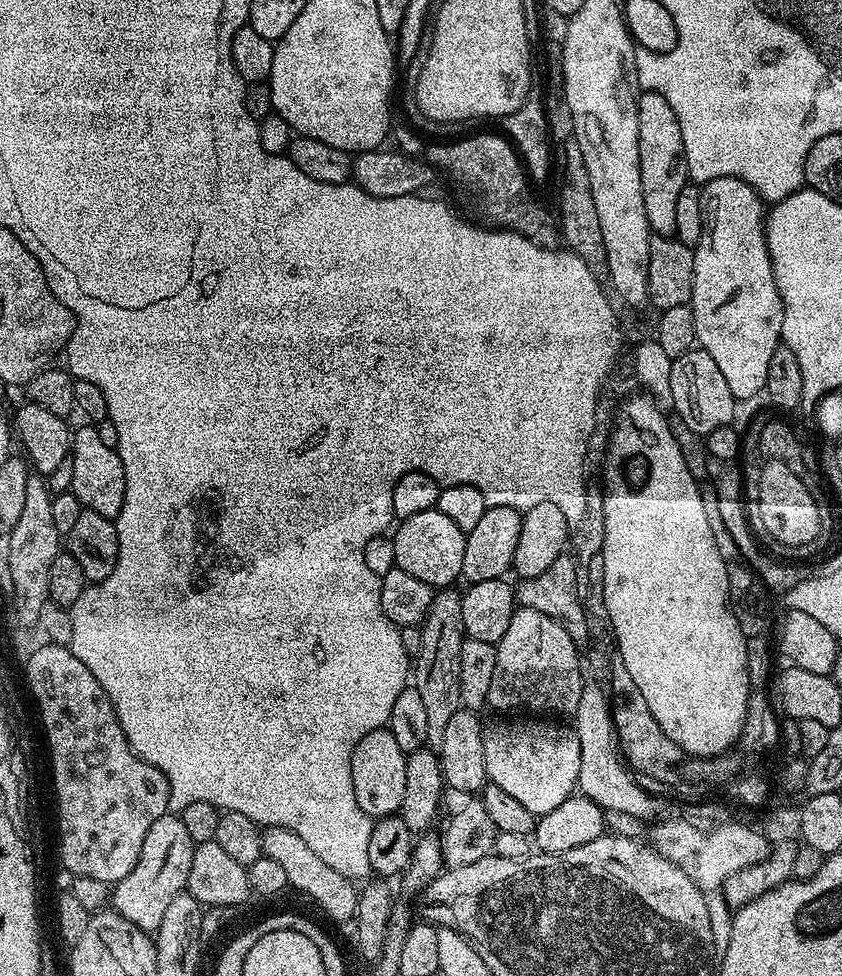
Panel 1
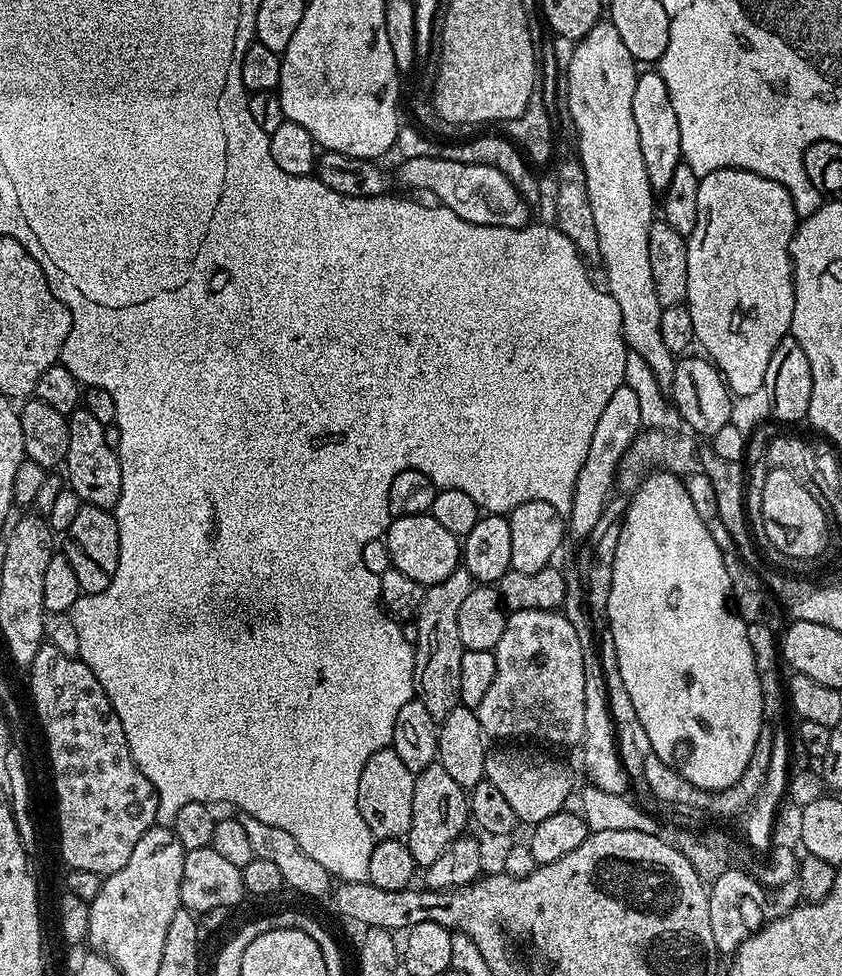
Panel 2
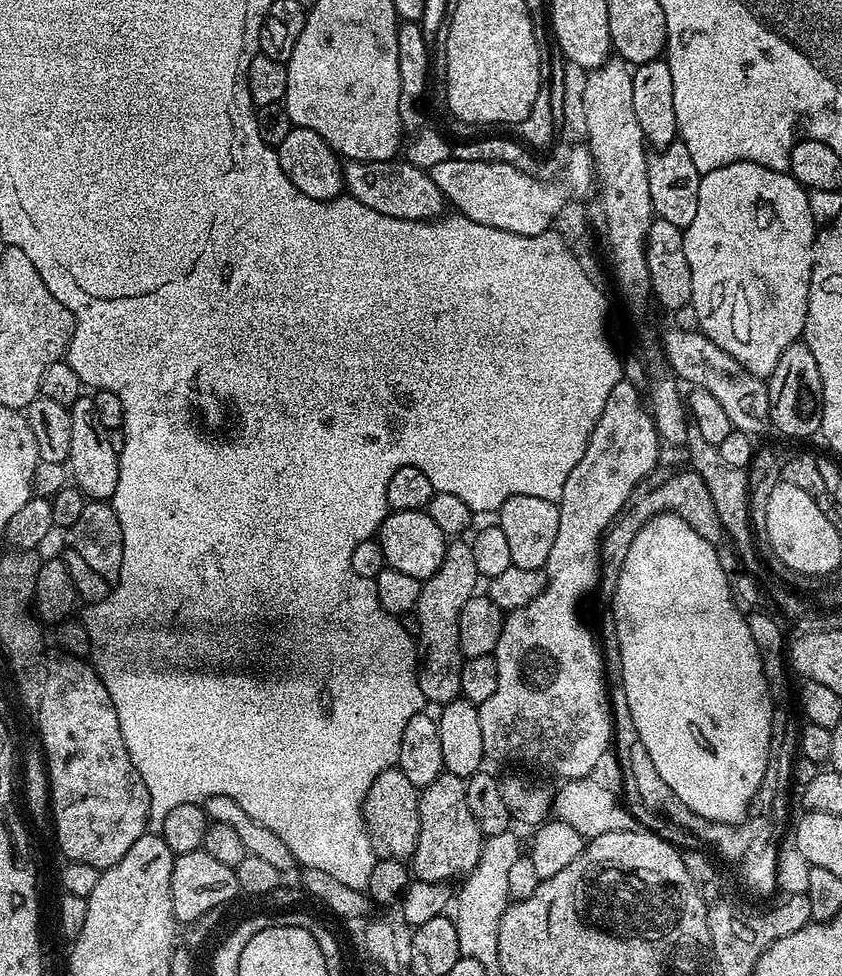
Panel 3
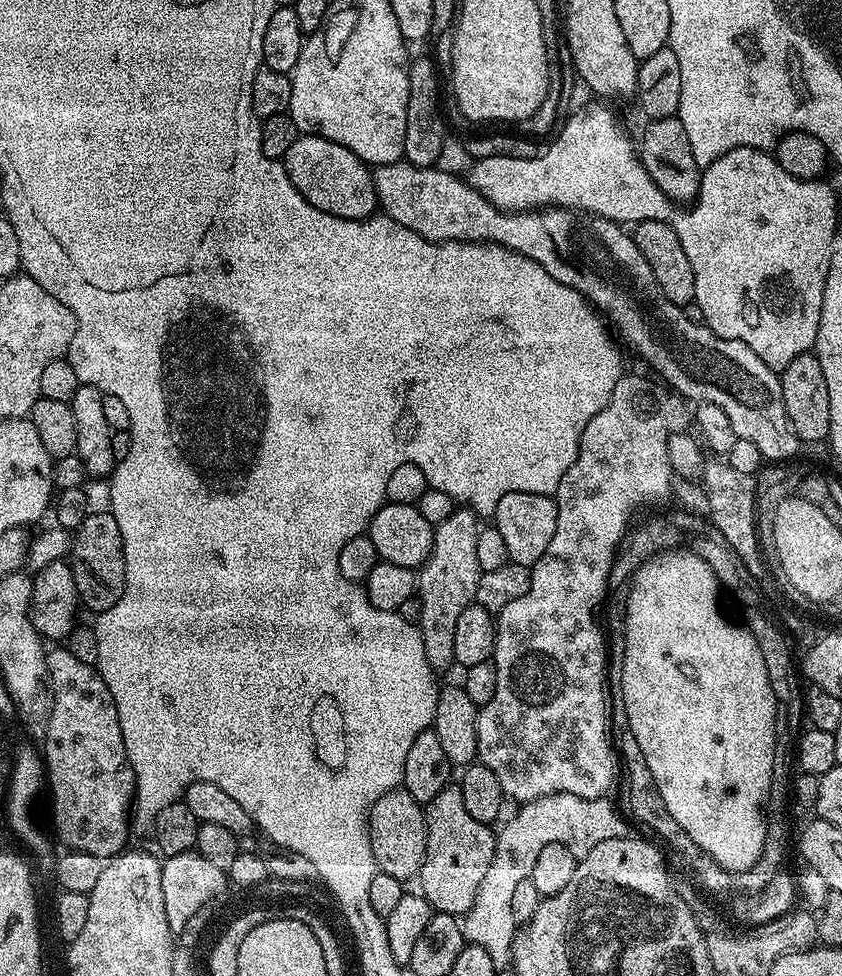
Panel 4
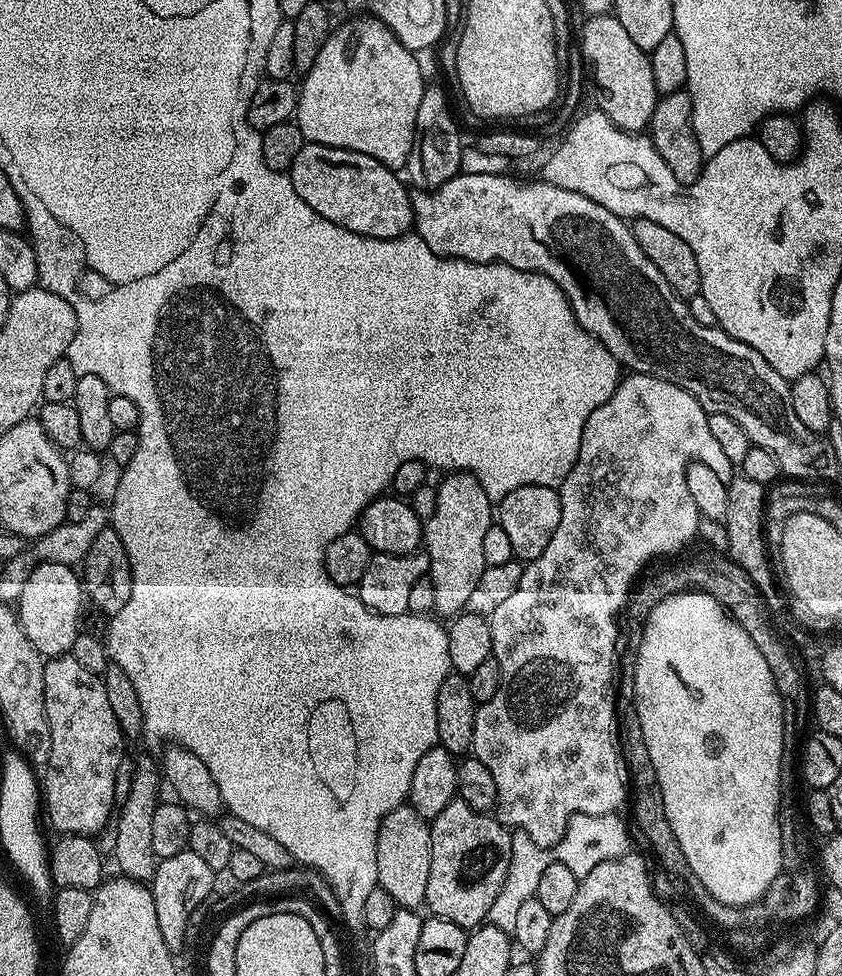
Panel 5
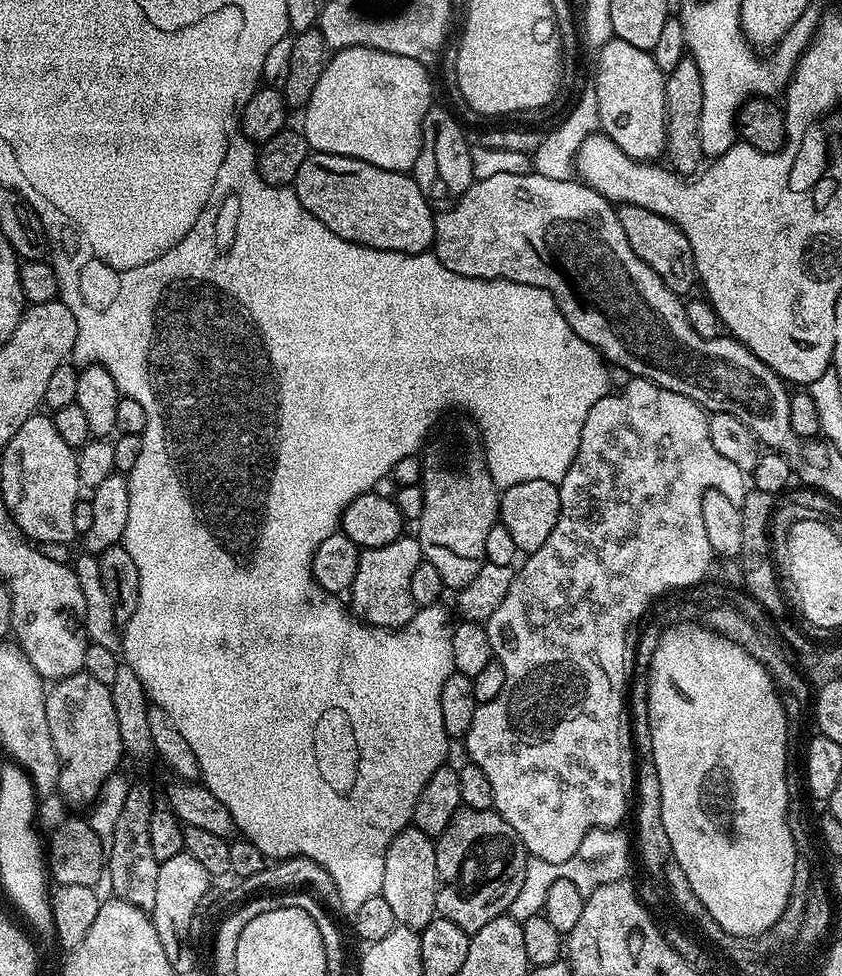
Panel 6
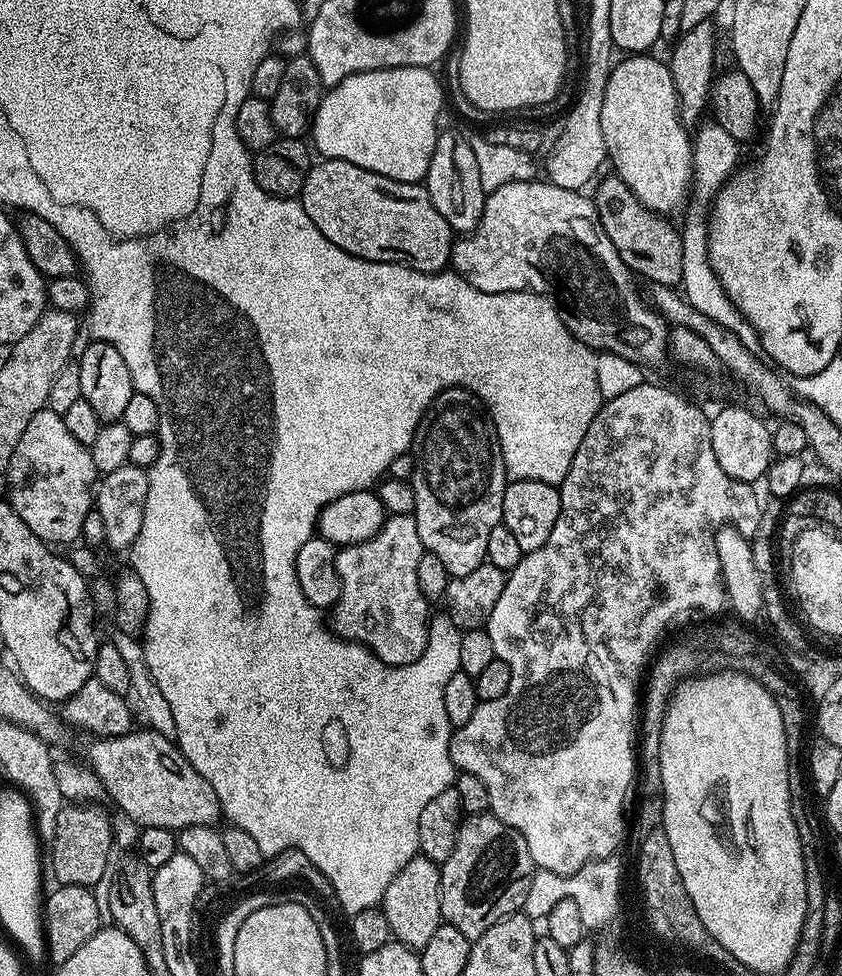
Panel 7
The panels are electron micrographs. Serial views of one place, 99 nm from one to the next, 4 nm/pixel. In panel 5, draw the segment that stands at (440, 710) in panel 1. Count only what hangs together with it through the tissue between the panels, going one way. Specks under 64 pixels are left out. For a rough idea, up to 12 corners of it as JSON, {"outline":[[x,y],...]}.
{"outline":[[450,472],[422,524],[435,615],[467,609],[494,501]]}

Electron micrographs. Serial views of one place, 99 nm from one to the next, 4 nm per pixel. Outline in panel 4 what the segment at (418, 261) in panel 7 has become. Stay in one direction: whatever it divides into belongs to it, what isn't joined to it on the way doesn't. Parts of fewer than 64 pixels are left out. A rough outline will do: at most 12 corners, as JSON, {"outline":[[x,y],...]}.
{"outline":[[297,135],[282,163],[318,210],[377,211],[369,165],[346,146]]}

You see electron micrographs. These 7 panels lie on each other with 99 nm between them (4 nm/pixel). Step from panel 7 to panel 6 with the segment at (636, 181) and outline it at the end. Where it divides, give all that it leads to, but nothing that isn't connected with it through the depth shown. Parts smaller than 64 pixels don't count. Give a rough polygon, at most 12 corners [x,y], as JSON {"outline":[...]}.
{"outline":[[651,52],[595,53],[599,131],[630,158],[664,152],[664,81]]}

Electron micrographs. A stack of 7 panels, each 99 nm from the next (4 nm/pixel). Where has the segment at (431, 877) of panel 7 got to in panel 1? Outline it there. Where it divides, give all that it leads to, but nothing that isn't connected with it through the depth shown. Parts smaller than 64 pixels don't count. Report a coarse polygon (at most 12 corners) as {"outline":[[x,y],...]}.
{"outline":[[387,727],[356,742],[354,798],[367,816],[397,815],[406,753]]}

